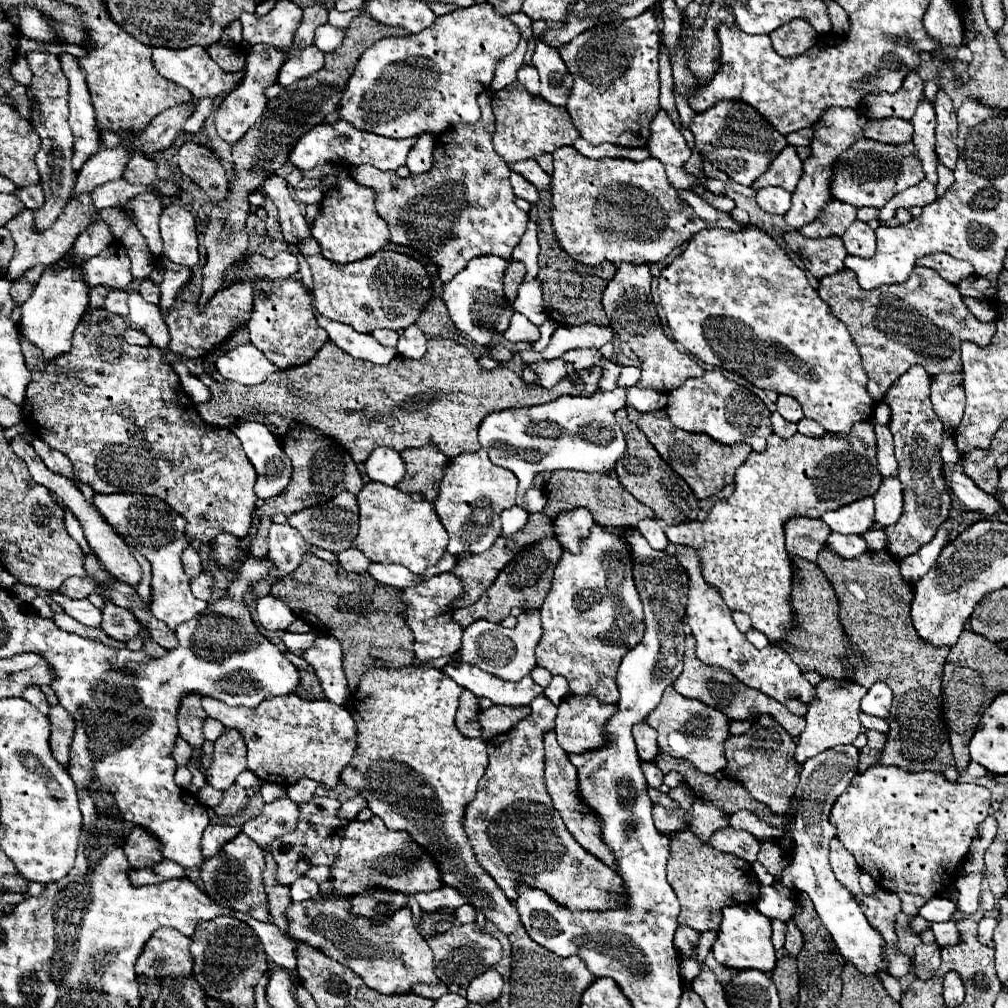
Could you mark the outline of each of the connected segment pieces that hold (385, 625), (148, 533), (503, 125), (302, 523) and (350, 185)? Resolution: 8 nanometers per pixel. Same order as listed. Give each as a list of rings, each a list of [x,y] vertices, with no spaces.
[[[305,554],[297,570],[279,580],[271,594],[281,598],[297,618],[307,620],[307,624],[319,632],[333,634],[341,642],[343,670],[347,674],[347,686],[351,692],[357,690],[359,676],[367,666],[401,668],[415,660],[413,632],[405,620],[405,602],[401,600],[401,590],[383,586],[367,572],[345,572],[343,568]]]
[[[95,494],[95,508],[101,516],[131,544],[137,552],[141,552],[153,568],[151,580],[151,614],[163,620],[171,630],[175,630],[181,622],[193,618],[201,610],[207,608],[207,602],[197,600],[191,594],[189,578],[181,566],[181,552],[189,544],[185,538],[185,520],[175,514],[165,502],[153,496],[143,494]]]
[[[519,82],[505,86],[503,90],[493,94],[493,112],[495,112],[495,132],[493,146],[495,152],[507,162],[519,162],[527,158],[535,158],[545,152],[555,152],[561,146],[573,144],[579,138],[577,128],[569,122],[569,114],[565,108],[557,108],[543,98],[531,96]]]
[[[341,492],[339,496],[335,496],[335,500],[323,504],[323,506],[313,506],[307,510],[301,510],[297,514],[291,514],[287,520],[293,528],[299,530],[299,534],[305,538],[307,544],[331,550],[331,552],[341,552],[351,548],[357,530],[359,530],[359,506],[357,506],[357,498],[349,492]]]
[[[339,170],[337,184],[325,192],[321,214],[315,218],[315,222],[325,224],[325,256],[337,264],[349,264],[373,256],[389,244],[387,224],[375,210],[375,192],[357,184],[345,170]]]

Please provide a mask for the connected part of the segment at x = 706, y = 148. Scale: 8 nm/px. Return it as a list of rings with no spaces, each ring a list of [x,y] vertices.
[[[721,100],[721,104],[695,114],[691,132],[695,136],[695,150],[703,156],[703,160],[711,162],[719,172],[743,186],[751,186],[787,146],[785,136],[779,134],[755,108],[741,104],[741,100]]]

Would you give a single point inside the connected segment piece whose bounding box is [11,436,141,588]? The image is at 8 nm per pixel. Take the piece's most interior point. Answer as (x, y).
(106, 545)

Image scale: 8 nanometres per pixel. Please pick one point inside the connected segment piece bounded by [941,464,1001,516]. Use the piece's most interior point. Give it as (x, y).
(973, 498)

